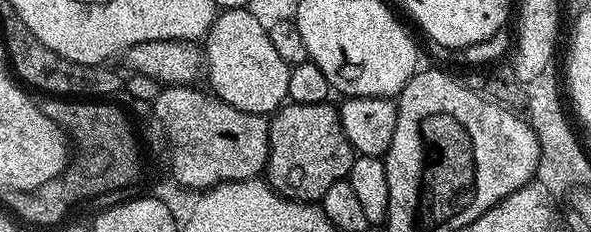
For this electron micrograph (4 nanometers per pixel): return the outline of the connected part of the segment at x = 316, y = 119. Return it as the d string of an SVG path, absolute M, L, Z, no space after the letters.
M290 102L270 118L270 155L264 178L284 198L321 203L324 192L349 175L355 157L352 144L344 134L337 105Z

